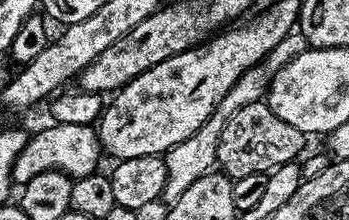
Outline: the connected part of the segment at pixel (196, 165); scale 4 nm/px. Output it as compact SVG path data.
M298 29L285 33L285 37L281 37L278 45L260 63L253 65L243 73L229 89L229 93L225 93L225 97L216 105L215 111L203 122L201 129L197 129L197 133L193 133L185 141L181 141L167 152L165 156L167 160L167 184L163 190L164 200L179 199L181 193L185 193L185 189L189 189L189 185L193 185L193 181L197 181L201 176L208 174L216 166L217 141L221 137L221 129L225 125L225 121L229 117L233 117L233 113L237 113L237 109L241 109L241 105L260 102L266 96L267 88L271 85L271 78L285 64L293 61L293 57L297 57L307 50L309 50L309 46L306 38Z

